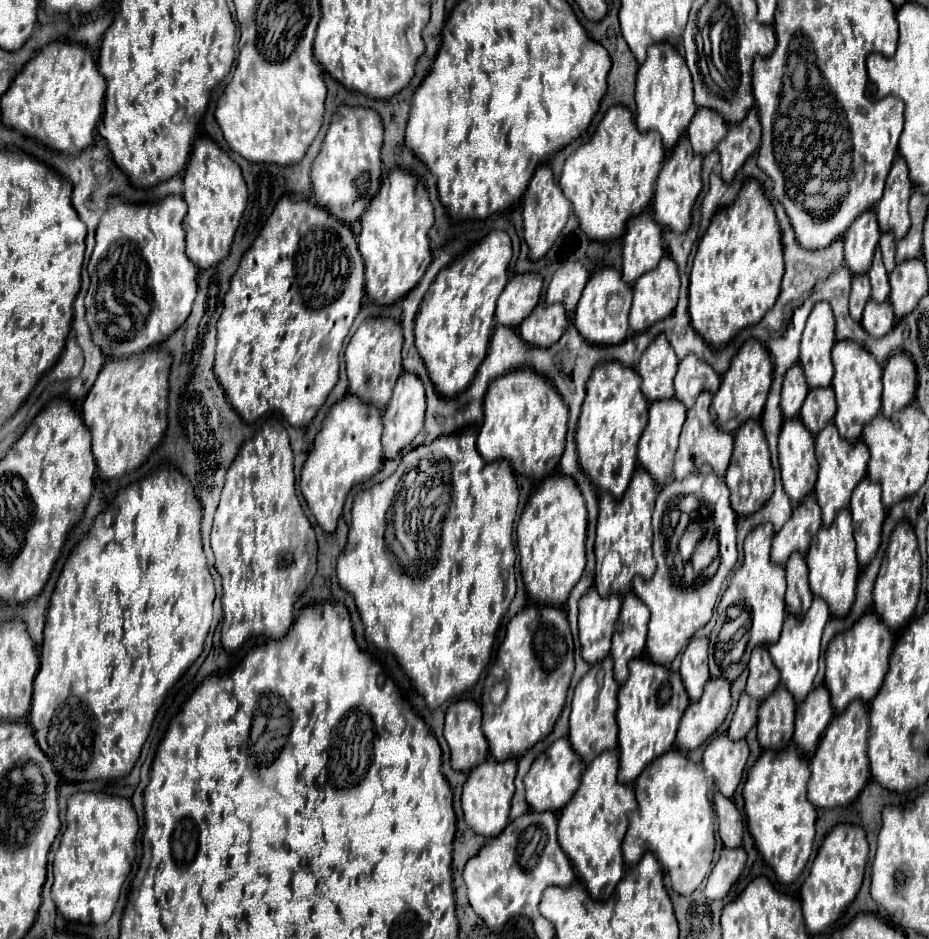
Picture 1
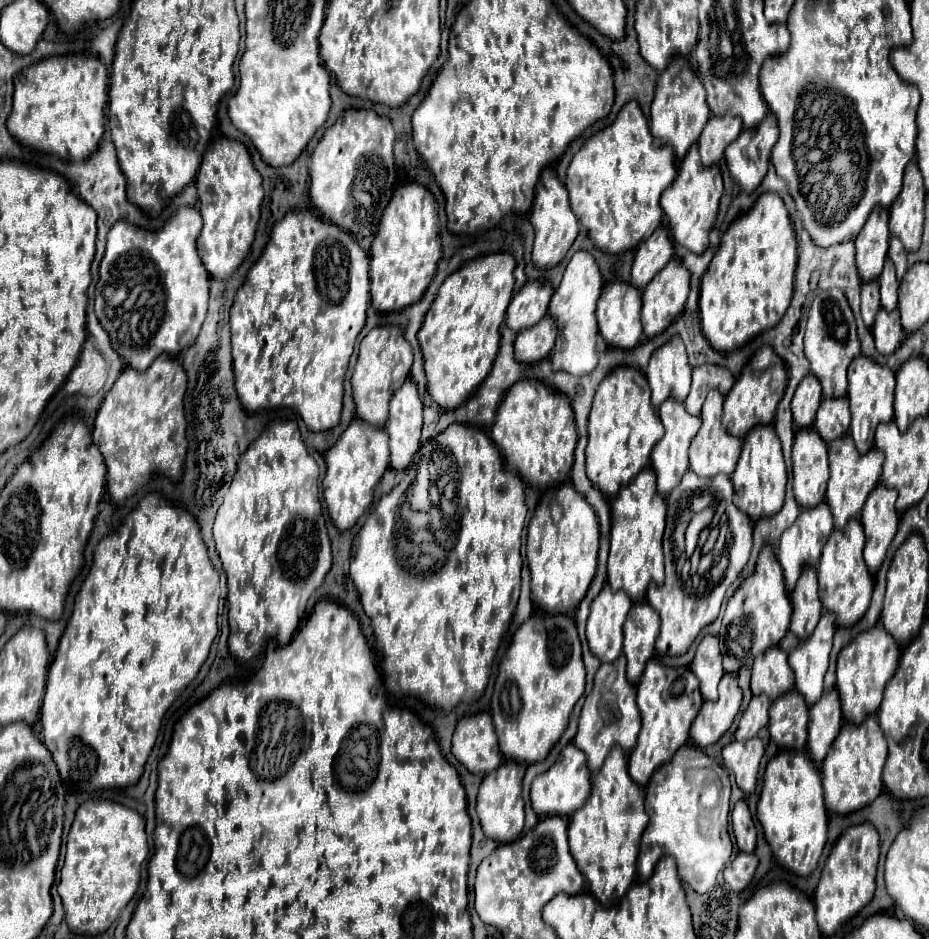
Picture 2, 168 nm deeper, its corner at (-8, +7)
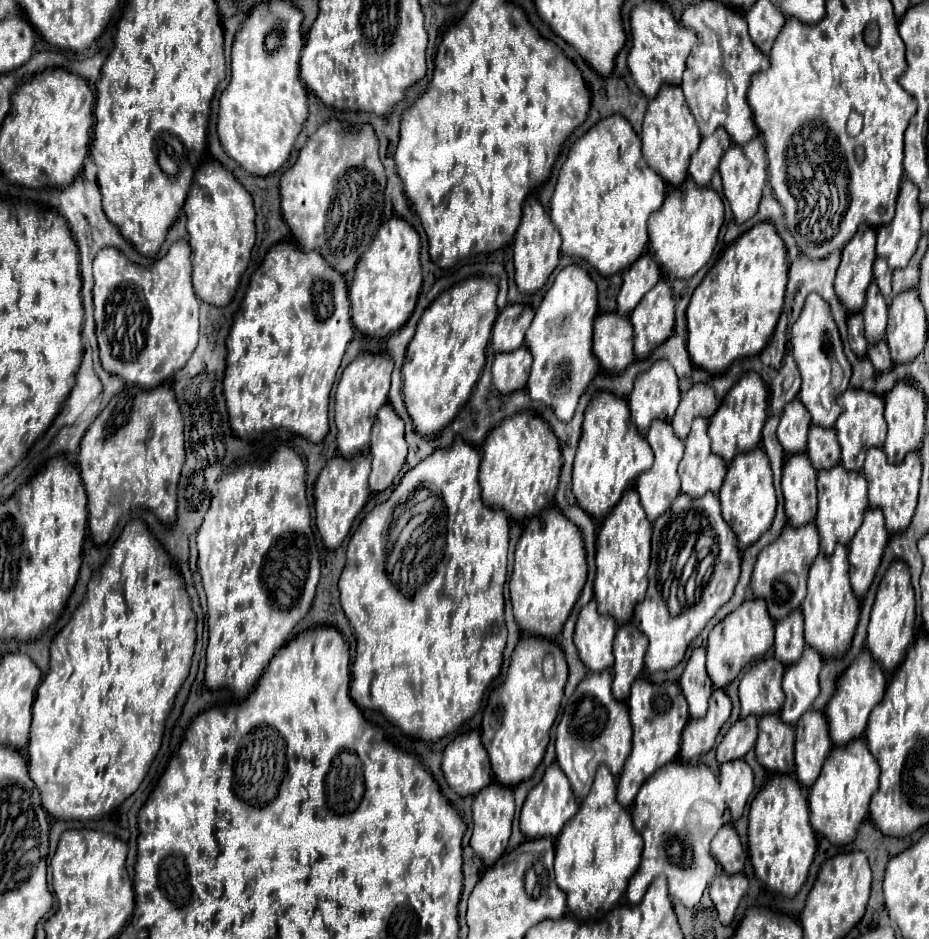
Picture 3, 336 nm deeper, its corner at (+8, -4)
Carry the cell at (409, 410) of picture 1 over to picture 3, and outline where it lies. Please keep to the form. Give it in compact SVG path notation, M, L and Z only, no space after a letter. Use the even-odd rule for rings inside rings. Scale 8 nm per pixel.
M384 404L374 420L372 428L372 474L370 490L382 492L392 486L396 474L406 460L406 440L404 440L404 420L396 416L392 404Z

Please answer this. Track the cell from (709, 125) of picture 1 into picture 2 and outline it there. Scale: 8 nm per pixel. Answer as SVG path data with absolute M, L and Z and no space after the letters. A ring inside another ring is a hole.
M712 115L708 125L704 127L698 147L700 147L700 157L706 167L716 165L724 157L724 149L738 139L742 133L742 121L740 117L734 115L724 115L716 117Z

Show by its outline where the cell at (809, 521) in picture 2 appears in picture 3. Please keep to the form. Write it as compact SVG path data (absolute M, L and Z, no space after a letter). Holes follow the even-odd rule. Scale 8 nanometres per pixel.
M808 522L804 526L784 526L784 532L760 552L754 574L752 574L752 594L754 598L764 598L768 604L768 614L772 620L780 620L786 616L786 612L800 608L800 602L806 596L806 576L808 568L818 556L818 528L814 522Z

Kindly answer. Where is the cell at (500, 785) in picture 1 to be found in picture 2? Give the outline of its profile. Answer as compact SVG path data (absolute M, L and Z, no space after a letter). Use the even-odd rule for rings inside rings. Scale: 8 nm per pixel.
M506 761L500 765L500 769L488 773L480 785L478 791L478 817L482 831L494 839L496 843L512 843L520 837L524 827L524 799L522 799L522 777L524 777L526 765L516 761Z

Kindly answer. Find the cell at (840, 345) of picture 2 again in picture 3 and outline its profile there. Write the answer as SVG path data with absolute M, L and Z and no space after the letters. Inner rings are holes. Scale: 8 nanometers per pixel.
M810 294L806 298L802 314L790 328L790 346L792 346L792 356L796 362L796 368L802 376L802 388L800 388L798 398L808 408L808 412L812 416L812 424L832 428L840 414L836 396L840 392L844 392L850 384L850 364L844 354L834 316L832 316L828 304L818 294Z

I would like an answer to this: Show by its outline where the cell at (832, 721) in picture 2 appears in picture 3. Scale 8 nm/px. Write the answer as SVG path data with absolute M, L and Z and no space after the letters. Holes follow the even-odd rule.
M808 710L796 724L796 778L800 786L810 788L820 774L832 742L828 722L822 710Z

